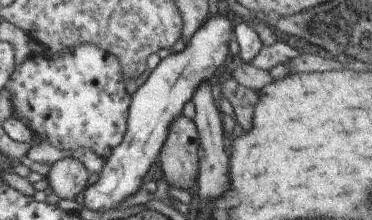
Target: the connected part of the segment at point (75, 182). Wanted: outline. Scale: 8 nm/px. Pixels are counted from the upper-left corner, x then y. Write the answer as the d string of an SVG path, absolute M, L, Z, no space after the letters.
M73 157L55 162L48 178L49 191L55 192L57 198L64 200L80 200L84 188L91 181L86 166Z

